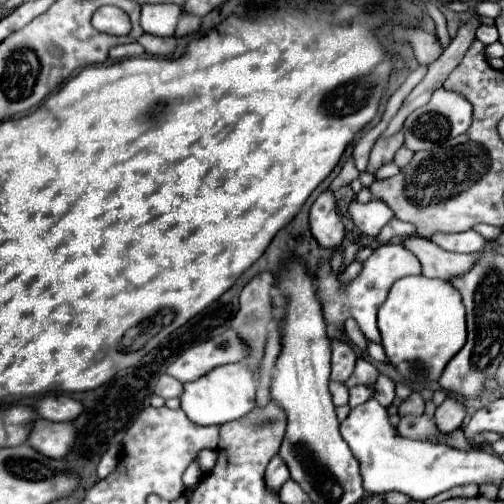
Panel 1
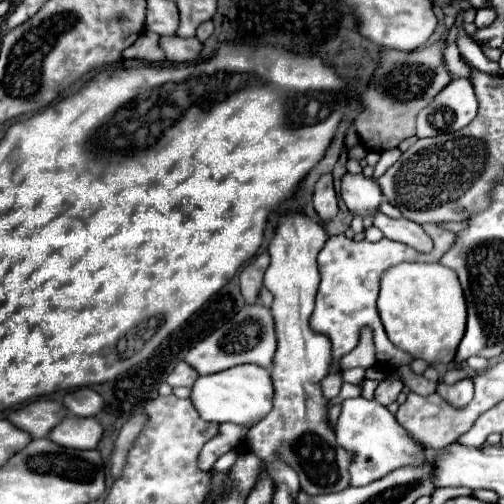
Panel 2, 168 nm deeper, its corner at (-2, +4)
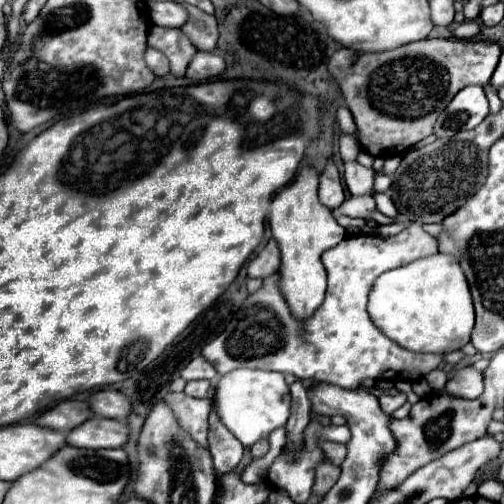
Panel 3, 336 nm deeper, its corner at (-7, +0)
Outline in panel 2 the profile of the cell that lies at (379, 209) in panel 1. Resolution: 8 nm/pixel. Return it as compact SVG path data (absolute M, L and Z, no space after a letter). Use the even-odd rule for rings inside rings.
M346 172L342 178L340 194L342 194L348 210L360 214L364 218L364 226L370 228L372 226L372 212L382 202L380 186L372 178L366 178L364 174Z

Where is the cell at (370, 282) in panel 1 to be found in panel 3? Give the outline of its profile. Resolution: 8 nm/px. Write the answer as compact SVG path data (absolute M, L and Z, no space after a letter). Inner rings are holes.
M409 224L403 232L391 238L379 238L375 234L347 236L321 258L329 276L329 286L325 302L311 320L299 322L291 316L289 306L277 288L275 274L263 280L263 288L243 302L227 328L204 346L201 354L219 374L227 374L235 368L259 368L289 372L301 380L315 378L317 382L327 382L349 390L357 388L363 378L421 378L435 370L443 356L417 354L389 340L373 324L367 312L367 300L379 274L437 252L437 238L427 234L419 224Z

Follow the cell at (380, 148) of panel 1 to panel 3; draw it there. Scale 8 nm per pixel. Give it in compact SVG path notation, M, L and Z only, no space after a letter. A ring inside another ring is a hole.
M425 38L407 46L385 52L355 52L341 48L329 62L329 72L341 86L345 106L351 110L355 124L359 118L359 140L367 154L375 158L401 156L407 148L433 134L435 118L445 110L451 98L469 84L487 84L501 56L497 40L459 40L459 38Z

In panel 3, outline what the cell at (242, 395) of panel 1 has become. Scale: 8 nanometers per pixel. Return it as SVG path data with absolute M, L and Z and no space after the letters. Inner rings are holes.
M239 368L231 374L225 374L215 384L213 406L219 420L235 434L235 438L245 446L253 446L259 438L271 434L271 430L281 428L289 418L289 386L285 384L283 374L279 372L265 372L265 370L251 370Z

